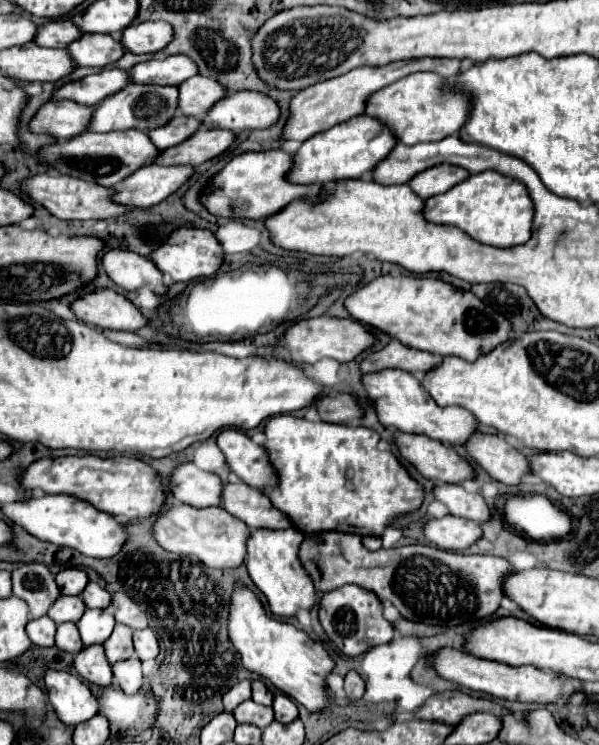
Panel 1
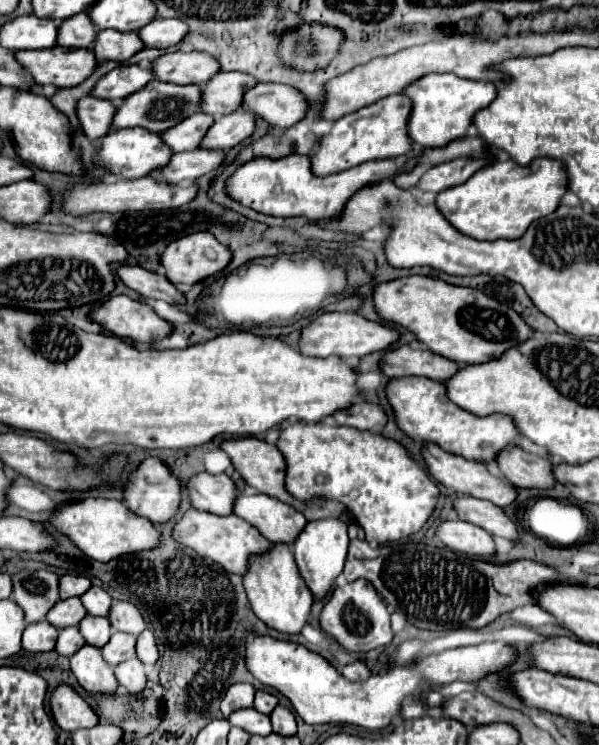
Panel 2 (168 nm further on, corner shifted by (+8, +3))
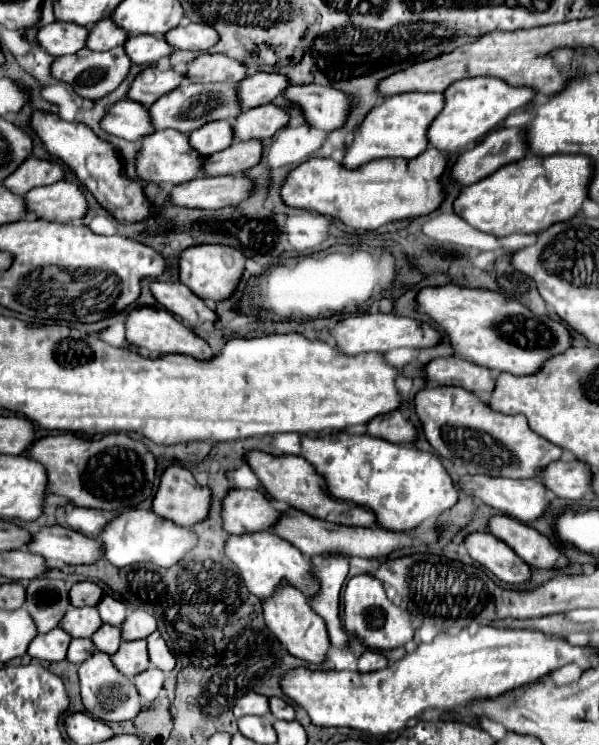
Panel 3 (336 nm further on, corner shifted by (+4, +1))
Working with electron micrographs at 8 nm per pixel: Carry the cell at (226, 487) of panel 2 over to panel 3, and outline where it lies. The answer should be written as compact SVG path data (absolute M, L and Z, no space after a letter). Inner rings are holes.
M232 488L222 500L222 524L230 534L270 530L278 520L278 510L270 506L270 500L260 490Z

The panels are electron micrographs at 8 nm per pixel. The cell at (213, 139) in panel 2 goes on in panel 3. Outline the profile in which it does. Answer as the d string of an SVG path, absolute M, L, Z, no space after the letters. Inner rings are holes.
M264 104L258 108L244 110L234 122L234 138L236 140L268 140L282 126L286 126L288 114L284 108L274 104Z

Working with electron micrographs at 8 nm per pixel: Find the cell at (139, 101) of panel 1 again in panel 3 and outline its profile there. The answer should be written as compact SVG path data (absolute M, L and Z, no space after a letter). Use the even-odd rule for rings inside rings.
M180 84L174 88L174 92L168 92L166 96L158 98L150 108L150 120L154 130L178 130L184 134L190 134L192 130L200 128L206 122L222 120L222 118L236 118L242 110L238 108L236 92L228 84Z

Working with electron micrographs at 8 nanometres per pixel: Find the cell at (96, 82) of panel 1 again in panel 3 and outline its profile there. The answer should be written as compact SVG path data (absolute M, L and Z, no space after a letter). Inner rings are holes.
M148 66L130 84L128 98L134 102L140 102L144 106L150 106L160 96L164 96L170 90L174 90L176 86L180 86L182 80L184 80L184 76L172 68L170 70L158 70L156 66Z

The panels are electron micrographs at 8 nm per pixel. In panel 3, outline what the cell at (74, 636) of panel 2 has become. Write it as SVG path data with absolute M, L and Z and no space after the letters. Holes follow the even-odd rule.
M72 638L70 646L68 646L68 660L74 662L74 664L80 664L84 662L92 652L94 652L94 642L88 640L88 638Z

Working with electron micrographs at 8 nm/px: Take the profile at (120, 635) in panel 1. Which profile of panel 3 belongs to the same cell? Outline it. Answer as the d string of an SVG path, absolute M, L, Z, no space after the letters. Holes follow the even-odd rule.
M134 640L134 642L122 642L118 652L110 656L114 666L128 678L140 674L148 668L148 652L146 652L146 640Z

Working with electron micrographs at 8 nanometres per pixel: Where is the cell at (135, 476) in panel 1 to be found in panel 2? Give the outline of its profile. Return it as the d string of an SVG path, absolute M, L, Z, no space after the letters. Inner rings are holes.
M146 458L140 464L140 468L136 472L132 472L130 482L126 484L126 502L128 502L128 508L134 514L148 518L156 526L166 524L176 514L176 510L178 510L178 506L182 502L182 484L180 484L180 478L174 476L162 460L158 460L158 458Z

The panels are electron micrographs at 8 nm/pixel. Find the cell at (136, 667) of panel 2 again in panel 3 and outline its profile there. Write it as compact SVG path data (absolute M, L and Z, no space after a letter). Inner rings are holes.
M148 668L146 672L140 672L134 676L134 686L138 688L138 694L142 702L152 702L158 696L158 690L162 688L164 682L164 672L158 668Z

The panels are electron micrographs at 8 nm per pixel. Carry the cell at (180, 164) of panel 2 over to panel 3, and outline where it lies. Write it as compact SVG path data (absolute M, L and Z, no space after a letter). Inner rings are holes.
M248 140L238 142L222 152L216 152L214 156L204 158L202 172L206 176L222 176L222 174L242 174L244 170L256 166L262 156L262 142L260 140Z

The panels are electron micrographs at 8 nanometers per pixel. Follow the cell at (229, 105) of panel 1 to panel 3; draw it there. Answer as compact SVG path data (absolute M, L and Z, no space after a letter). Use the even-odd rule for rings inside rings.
M288 86L286 92L282 92L282 98L302 110L308 126L324 132L340 128L350 112L350 98L330 86Z

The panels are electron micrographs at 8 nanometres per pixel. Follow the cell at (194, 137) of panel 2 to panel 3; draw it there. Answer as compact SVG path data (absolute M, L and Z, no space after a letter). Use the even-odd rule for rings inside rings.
M228 120L208 122L202 128L190 132L190 146L202 156L220 152L232 144L232 124Z

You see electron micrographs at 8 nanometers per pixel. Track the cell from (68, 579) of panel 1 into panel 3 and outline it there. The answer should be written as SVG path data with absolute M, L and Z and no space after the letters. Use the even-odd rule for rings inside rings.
M76 582L70 588L70 602L72 606L96 606L102 598L102 588L94 582Z

